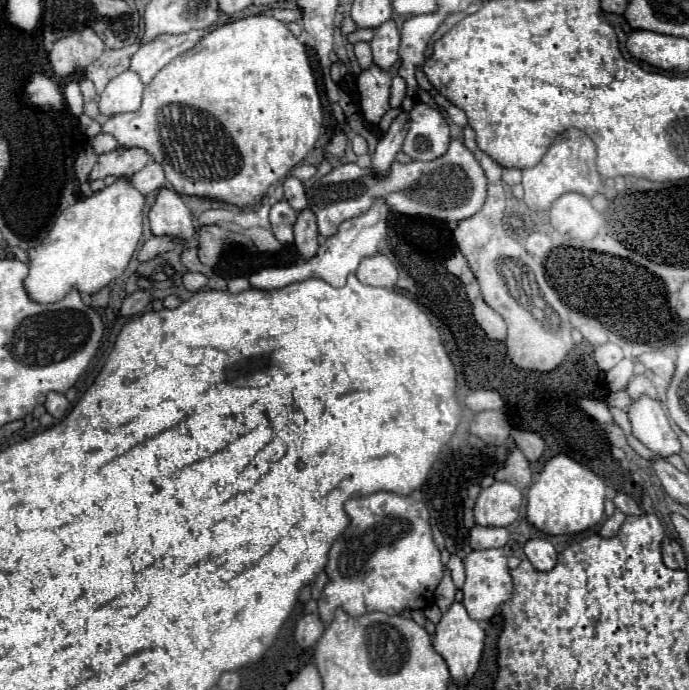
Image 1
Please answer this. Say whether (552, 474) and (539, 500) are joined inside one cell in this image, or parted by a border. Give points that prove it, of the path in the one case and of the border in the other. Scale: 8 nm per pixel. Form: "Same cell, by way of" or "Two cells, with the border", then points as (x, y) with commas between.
Same cell, by way of (547, 490), (534, 496), (537, 501)

